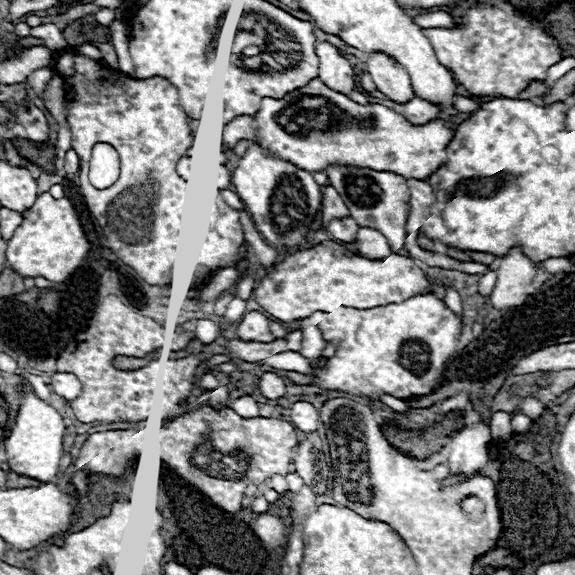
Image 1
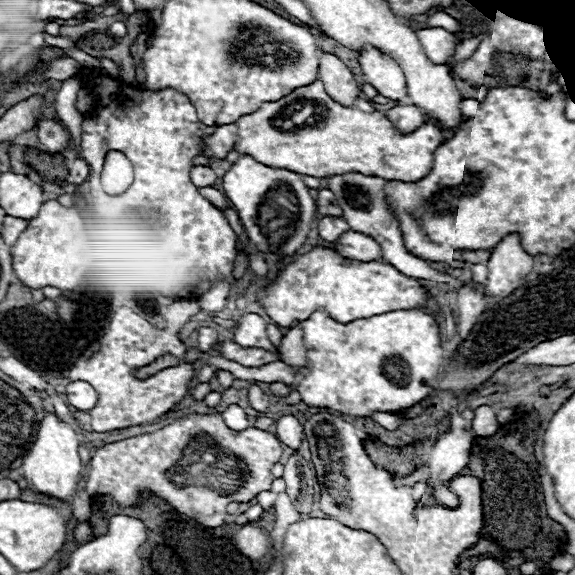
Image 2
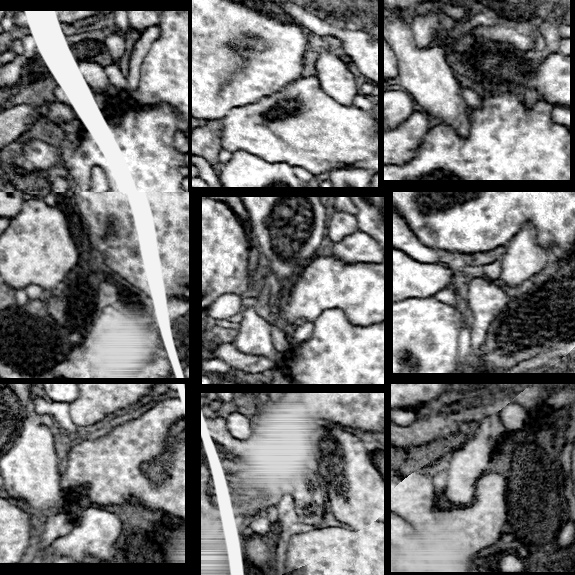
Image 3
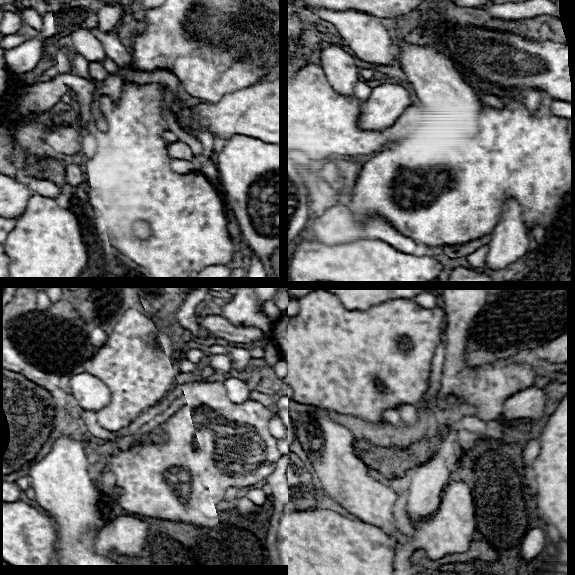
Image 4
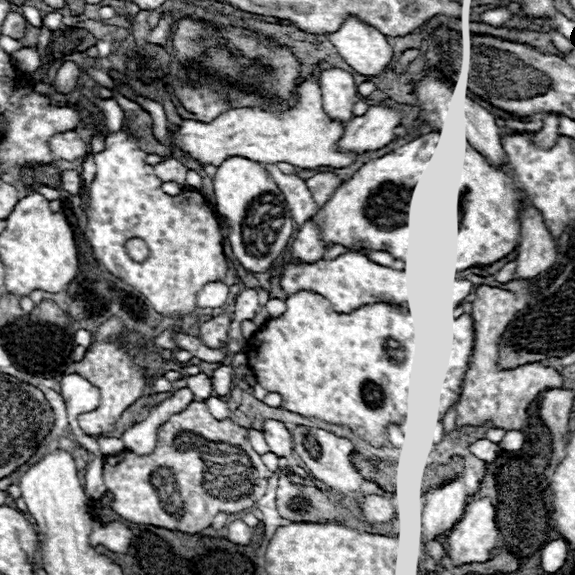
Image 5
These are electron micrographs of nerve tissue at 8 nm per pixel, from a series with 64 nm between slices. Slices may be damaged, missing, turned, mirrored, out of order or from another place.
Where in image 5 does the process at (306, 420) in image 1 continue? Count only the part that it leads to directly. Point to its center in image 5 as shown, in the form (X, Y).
(279, 438)

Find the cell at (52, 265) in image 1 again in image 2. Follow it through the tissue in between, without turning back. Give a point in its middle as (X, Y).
(57, 251)

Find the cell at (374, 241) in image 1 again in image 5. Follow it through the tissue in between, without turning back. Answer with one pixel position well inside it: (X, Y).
(308, 246)

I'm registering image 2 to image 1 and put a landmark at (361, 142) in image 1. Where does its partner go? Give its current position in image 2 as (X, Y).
(358, 144)

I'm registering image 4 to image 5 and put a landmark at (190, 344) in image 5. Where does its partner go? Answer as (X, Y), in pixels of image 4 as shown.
(208, 326)

